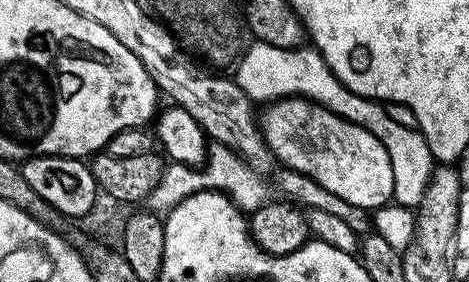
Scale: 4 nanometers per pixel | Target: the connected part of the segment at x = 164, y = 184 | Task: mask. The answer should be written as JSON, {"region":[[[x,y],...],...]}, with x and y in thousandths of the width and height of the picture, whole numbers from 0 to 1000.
{"region":[[[461,514],[450,525],[448,574],[424,599],[409,585],[367,578],[362,599],[352,599],[345,628],[324,667],[324,684],[316,695],[311,720],[333,755],[356,755],[414,684],[463,674],[490,684],[495,716],[514,748],[535,755],[548,748],[559,723],[574,716],[576,691],[571,691],[569,656],[563,652],[563,631],[565,624],[557,610],[548,606],[544,592],[529,589],[503,539]]]}

